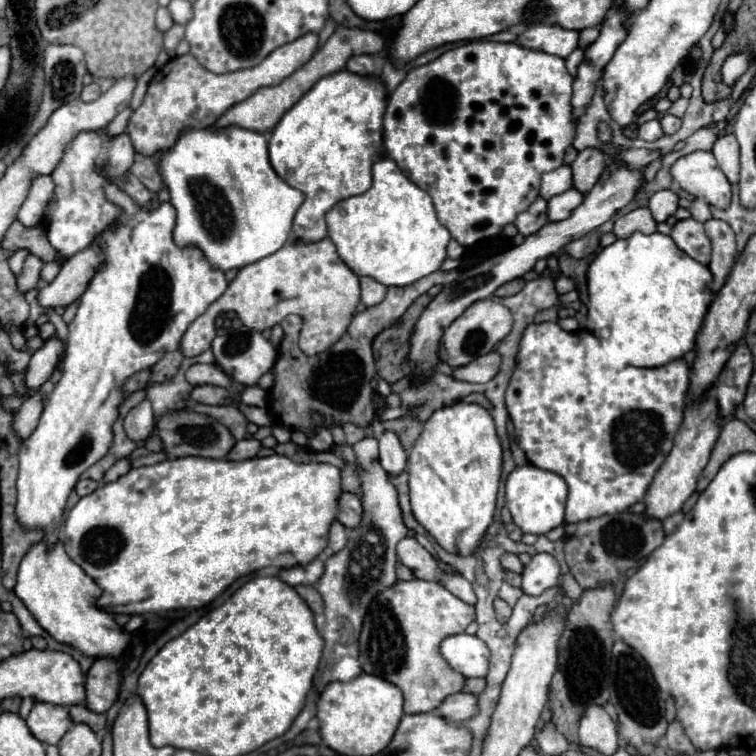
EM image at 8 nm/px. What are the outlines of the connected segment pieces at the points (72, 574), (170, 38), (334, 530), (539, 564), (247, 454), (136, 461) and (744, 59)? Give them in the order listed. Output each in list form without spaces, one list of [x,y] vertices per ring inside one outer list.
[[[40,541],[30,547],[20,561],[14,593],[44,631],[48,631],[56,641],[80,649],[84,655],[120,659],[130,645],[132,635],[126,633],[110,613],[104,613],[94,605],[100,589],[82,567],[66,555],[62,541],[56,541],[54,545]]]
[[[174,25],[170,31],[164,33],[164,49],[170,57],[174,57],[178,43],[184,39],[184,27],[182,25]]]
[[[334,521],[332,525],[330,525],[330,531],[328,531],[328,545],[326,545],[326,549],[322,551],[322,559],[326,559],[326,557],[330,557],[330,555],[334,555],[336,551],[340,551],[344,545],[346,545],[346,541],[348,541],[348,535],[346,535],[346,527],[342,527],[342,523],[338,523],[338,521]]]
[[[548,553],[532,555],[530,563],[522,571],[522,591],[526,595],[540,595],[542,591],[556,587],[560,581],[560,565]]]
[[[242,439],[242,441],[236,441],[236,445],[232,447],[232,451],[228,453],[226,459],[232,459],[232,461],[242,461],[242,459],[252,459],[258,455],[262,443],[258,439]]]
[[[138,447],[128,459],[132,459],[132,467],[144,467],[144,465],[154,465],[154,463],[166,461],[168,455],[166,455],[166,451],[152,453],[152,451],[148,451],[146,447]]]
[[[740,53],[740,55],[730,55],[724,65],[722,65],[722,79],[726,85],[734,85],[738,81],[738,77],[748,69],[748,55]]]

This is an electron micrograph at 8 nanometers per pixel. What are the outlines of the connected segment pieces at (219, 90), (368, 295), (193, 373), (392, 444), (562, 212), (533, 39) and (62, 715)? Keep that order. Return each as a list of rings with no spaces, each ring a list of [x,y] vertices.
[[[306,33],[292,43],[286,43],[272,51],[260,65],[252,69],[240,69],[234,73],[210,73],[192,55],[182,55],[170,59],[150,81],[144,103],[132,113],[128,123],[128,135],[136,153],[144,157],[152,157],[158,151],[170,149],[178,135],[186,127],[212,127],[216,119],[228,111],[232,105],[244,101],[248,95],[266,85],[278,85],[286,77],[290,77],[296,69],[300,69],[318,49],[318,35]]]
[[[362,277],[360,287],[362,287],[362,297],[360,299],[362,299],[362,303],[366,307],[378,305],[386,297],[386,291],[388,291],[386,285],[382,285],[382,283],[378,283],[378,281],[370,279],[370,277]]]
[[[192,365],[186,371],[186,381],[190,385],[218,385],[224,389],[230,389],[230,379],[226,377],[226,373],[222,369],[218,369],[216,365]]]
[[[384,431],[378,439],[380,443],[380,463],[390,475],[398,475],[400,471],[406,469],[406,451],[392,431]]]
[[[568,189],[560,195],[554,195],[550,201],[548,201],[548,219],[550,221],[562,221],[562,219],[568,219],[570,213],[582,203],[584,199],[584,193],[578,191],[578,189]]]
[[[534,21],[522,35],[518,35],[516,43],[566,59],[578,47],[578,37],[578,31],[564,29],[560,25],[550,25],[548,21]]]
[[[36,701],[26,723],[38,741],[46,745],[56,745],[64,737],[64,733],[70,729],[72,719],[66,707]]]

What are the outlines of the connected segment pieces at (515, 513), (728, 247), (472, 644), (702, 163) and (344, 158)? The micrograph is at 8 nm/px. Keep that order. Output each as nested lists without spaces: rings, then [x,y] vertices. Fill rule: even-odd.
[[[530,463],[524,467],[516,467],[506,479],[506,507],[512,513],[512,521],[524,533],[546,535],[550,529],[562,525],[566,497],[568,497],[568,485],[560,475],[542,471]]]
[[[710,219],[704,223],[704,227],[706,227],[706,235],[712,241],[712,261],[708,269],[714,275],[714,283],[710,283],[708,287],[712,293],[718,293],[732,269],[736,257],[736,239],[734,239],[734,231],[730,231],[730,225],[720,219]]]
[[[450,635],[440,643],[440,655],[464,677],[484,677],[488,671],[488,647],[476,635]]]
[[[694,151],[680,157],[670,167],[670,175],[686,193],[702,197],[718,209],[730,205],[732,187],[710,151]]]
[[[340,69],[322,77],[290,111],[286,111],[280,123],[274,127],[268,151],[274,171],[294,189],[306,195],[306,201],[294,217],[294,239],[314,243],[326,237],[324,215],[342,199],[360,195],[372,185],[372,163],[382,155],[382,115],[386,111],[386,85],[376,75],[358,75],[348,69]]]

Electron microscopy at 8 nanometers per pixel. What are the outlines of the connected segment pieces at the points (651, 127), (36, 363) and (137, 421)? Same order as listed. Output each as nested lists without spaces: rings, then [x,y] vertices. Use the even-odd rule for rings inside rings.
[[[652,119],[652,121],[646,121],[640,125],[638,129],[638,137],[644,139],[644,141],[656,141],[664,135],[662,127],[660,127],[660,121],[658,119]]]
[[[50,337],[44,345],[32,353],[30,365],[26,369],[26,385],[38,389],[44,381],[50,379],[52,371],[58,367],[64,353],[64,343],[58,337]]]
[[[148,399],[138,403],[126,417],[124,417],[124,429],[130,439],[148,439],[154,431],[154,415],[152,405]]]

